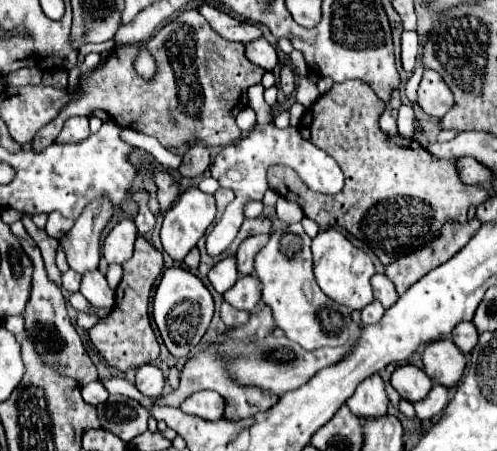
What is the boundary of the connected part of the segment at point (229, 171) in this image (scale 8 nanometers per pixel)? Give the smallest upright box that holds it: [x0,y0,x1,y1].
[207,84,343,256]

